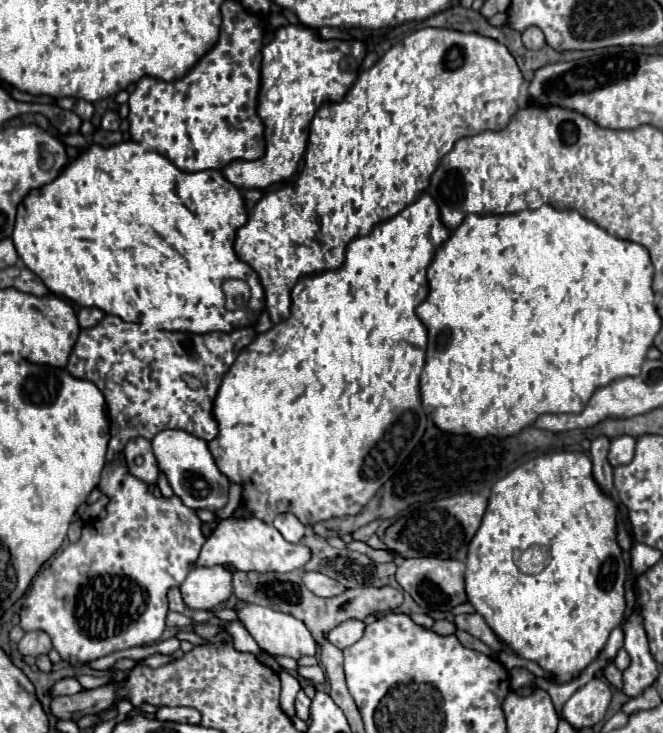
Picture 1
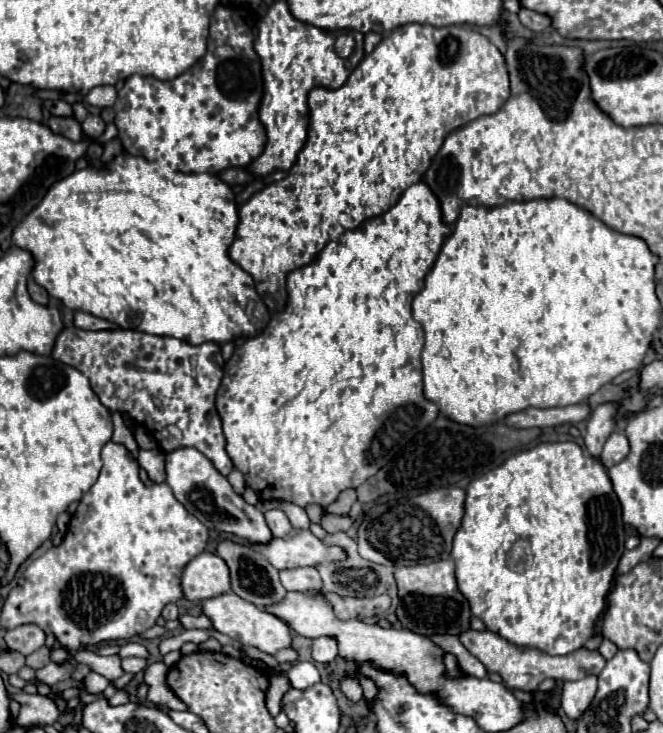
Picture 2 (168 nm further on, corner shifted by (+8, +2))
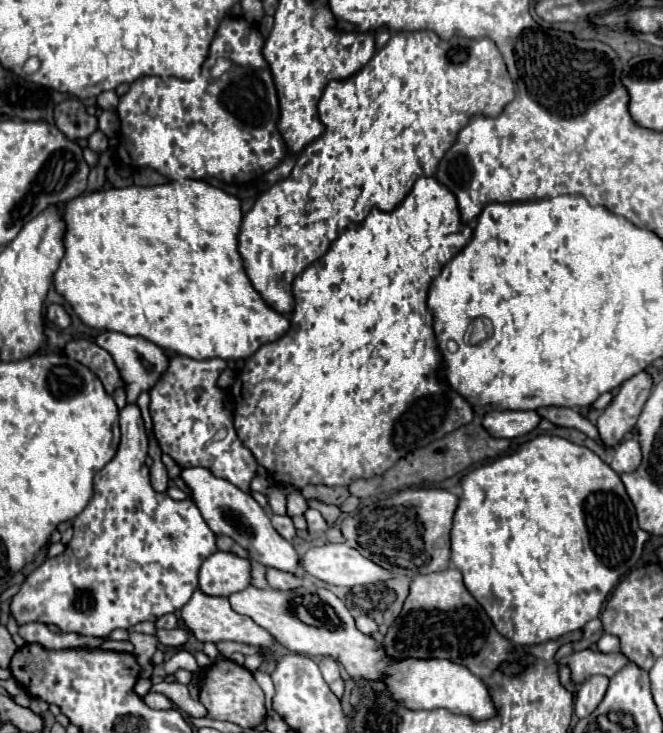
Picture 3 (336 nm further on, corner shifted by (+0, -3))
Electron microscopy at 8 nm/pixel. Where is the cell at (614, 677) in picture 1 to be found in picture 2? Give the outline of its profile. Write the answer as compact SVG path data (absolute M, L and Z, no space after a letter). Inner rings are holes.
M468 631L460 635L460 641L486 667L488 673L498 673L508 689L534 691L548 677L558 681L576 681L586 675L600 675L600 671L606 665L606 659L598 651L590 651L586 647L580 647L568 655L552 657L540 649L516 647L492 631Z

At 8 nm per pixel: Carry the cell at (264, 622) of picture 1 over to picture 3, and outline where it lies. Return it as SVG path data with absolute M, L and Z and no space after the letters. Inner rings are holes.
M196 590L190 598L190 602L182 608L182 622L188 626L188 630L200 640L200 642L220 642L220 640L234 640L244 644L254 644L262 648L272 648L276 644L276 638L262 626L258 626L250 616L238 614L232 610L228 598L218 596L206 596L200 590Z

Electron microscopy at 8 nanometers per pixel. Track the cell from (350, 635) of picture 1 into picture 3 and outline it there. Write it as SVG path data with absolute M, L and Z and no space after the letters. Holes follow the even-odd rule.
M324 658L318 666L320 666L322 676L324 676L324 680L326 680L328 684L334 682L336 678L340 678L340 666L338 666L336 660L332 660L332 658Z

